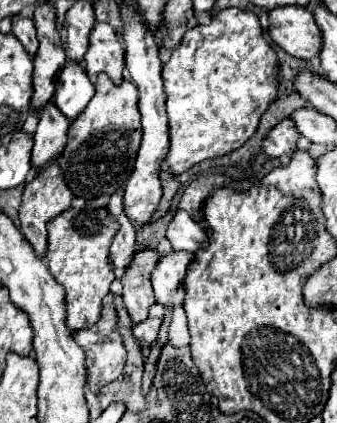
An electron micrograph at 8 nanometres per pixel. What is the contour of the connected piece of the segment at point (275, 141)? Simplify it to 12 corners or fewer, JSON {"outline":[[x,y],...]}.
{"outline":[[289,118],[263,138],[263,150],[273,158],[293,154],[299,132]]}

